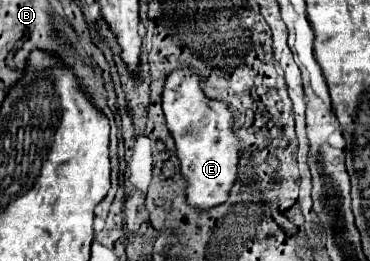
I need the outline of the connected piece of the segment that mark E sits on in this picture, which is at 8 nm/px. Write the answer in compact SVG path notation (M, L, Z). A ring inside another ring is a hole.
M179 68L165 80L163 112L177 144L181 172L187 178L187 202L201 210L225 202L233 182L237 180L239 158L239 142L231 132L233 116L229 114L229 108L203 94L199 78L191 68Z

